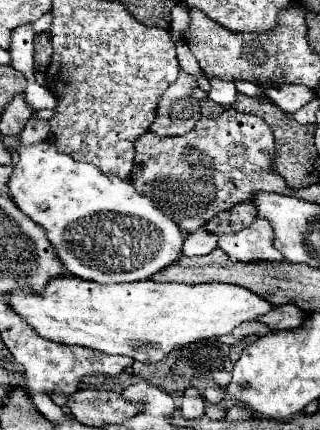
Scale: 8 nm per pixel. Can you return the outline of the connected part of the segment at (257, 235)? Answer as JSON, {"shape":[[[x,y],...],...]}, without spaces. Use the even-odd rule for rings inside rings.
{"shape":[[[256,218],[242,232],[226,234],[218,240],[218,246],[228,252],[232,260],[252,262],[252,260],[270,260],[282,262],[284,256],[274,248],[274,228],[266,218]]]}

